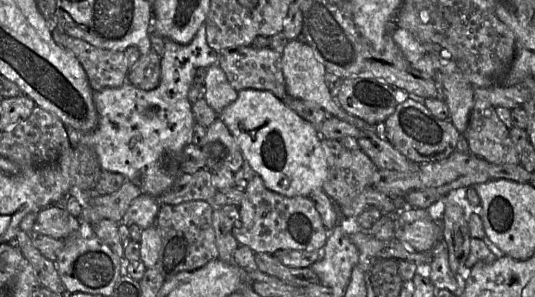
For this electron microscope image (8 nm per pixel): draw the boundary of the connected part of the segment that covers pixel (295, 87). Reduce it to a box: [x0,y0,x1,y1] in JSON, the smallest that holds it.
[281,39,350,122]

